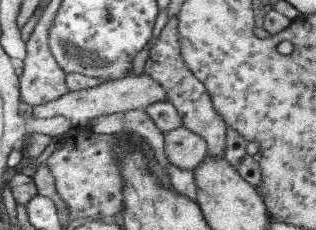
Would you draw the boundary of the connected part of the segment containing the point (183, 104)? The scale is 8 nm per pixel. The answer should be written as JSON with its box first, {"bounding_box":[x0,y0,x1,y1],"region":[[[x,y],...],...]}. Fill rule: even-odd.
{"bounding_box":[144,17,227,159],"region":[[[175,17],[167,20],[163,26],[157,42],[148,51],[144,74],[153,78],[167,94],[167,101],[174,106],[178,114],[182,117],[182,124],[190,132],[197,134],[204,139],[207,146],[207,154],[210,159],[220,159],[224,152],[225,134],[227,133],[225,122],[216,114],[210,95],[205,86],[188,70],[182,60],[177,41],[177,20]]]}

